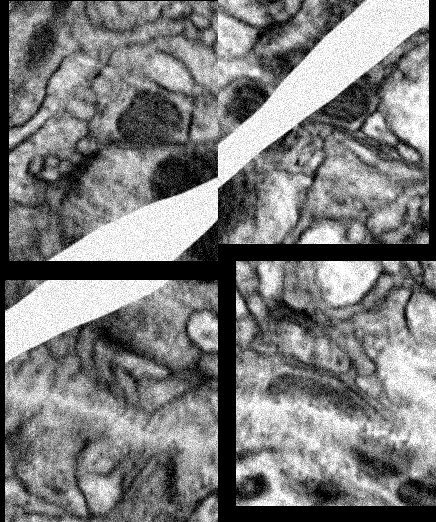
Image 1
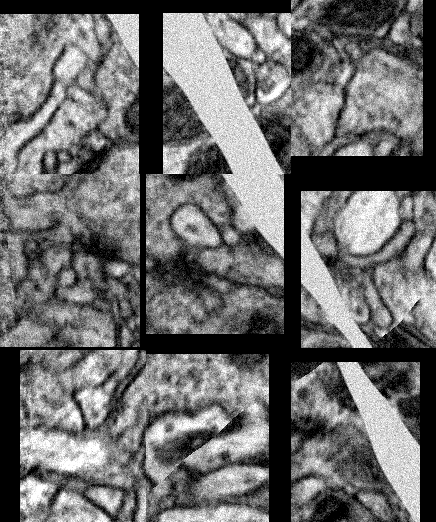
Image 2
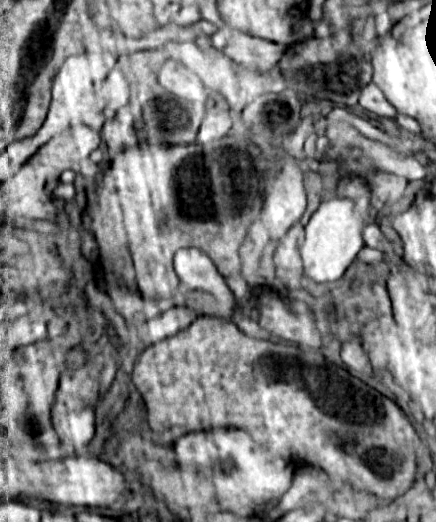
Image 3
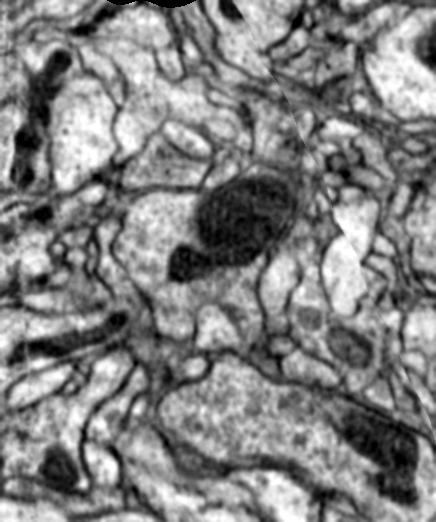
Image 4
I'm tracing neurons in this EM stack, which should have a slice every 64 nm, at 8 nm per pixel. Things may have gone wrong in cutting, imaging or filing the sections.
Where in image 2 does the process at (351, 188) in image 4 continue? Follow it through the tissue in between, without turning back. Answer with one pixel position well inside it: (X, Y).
(385, 149)

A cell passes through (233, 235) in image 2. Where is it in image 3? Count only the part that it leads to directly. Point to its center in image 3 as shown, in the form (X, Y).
(239, 288)

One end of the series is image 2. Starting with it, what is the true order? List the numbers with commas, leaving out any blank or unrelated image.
2, 1, 3, 4

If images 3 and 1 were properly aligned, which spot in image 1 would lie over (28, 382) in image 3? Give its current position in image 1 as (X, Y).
(55, 437)

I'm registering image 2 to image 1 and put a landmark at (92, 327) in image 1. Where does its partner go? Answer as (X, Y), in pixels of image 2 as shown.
(83, 240)

